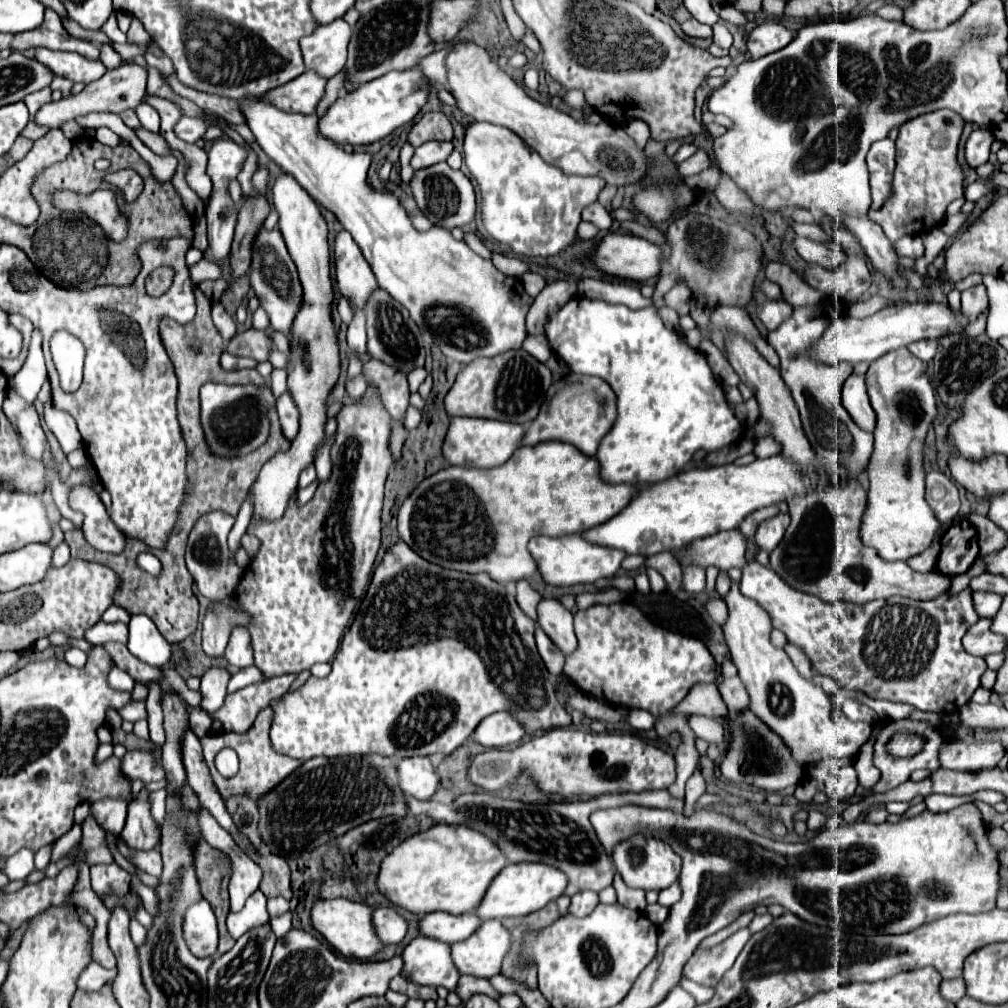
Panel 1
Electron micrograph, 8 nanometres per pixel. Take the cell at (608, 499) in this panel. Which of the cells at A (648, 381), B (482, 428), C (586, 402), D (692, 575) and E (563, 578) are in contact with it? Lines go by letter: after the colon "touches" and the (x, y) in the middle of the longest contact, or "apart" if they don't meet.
A: touches (611, 482)
B: touches (484, 468)
C: touches (561, 441)
D: apart
E: touches (545, 535)

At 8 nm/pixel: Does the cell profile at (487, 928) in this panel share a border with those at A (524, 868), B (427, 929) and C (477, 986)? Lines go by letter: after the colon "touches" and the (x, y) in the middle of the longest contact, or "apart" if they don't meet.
A: touches (490, 918)
B: touches (469, 935)
C: touches (475, 976)

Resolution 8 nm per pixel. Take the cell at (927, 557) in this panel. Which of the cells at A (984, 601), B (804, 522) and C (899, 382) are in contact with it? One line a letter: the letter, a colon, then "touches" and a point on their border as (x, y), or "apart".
A: apart
B: touches (918, 571)
C: touches (922, 551)

